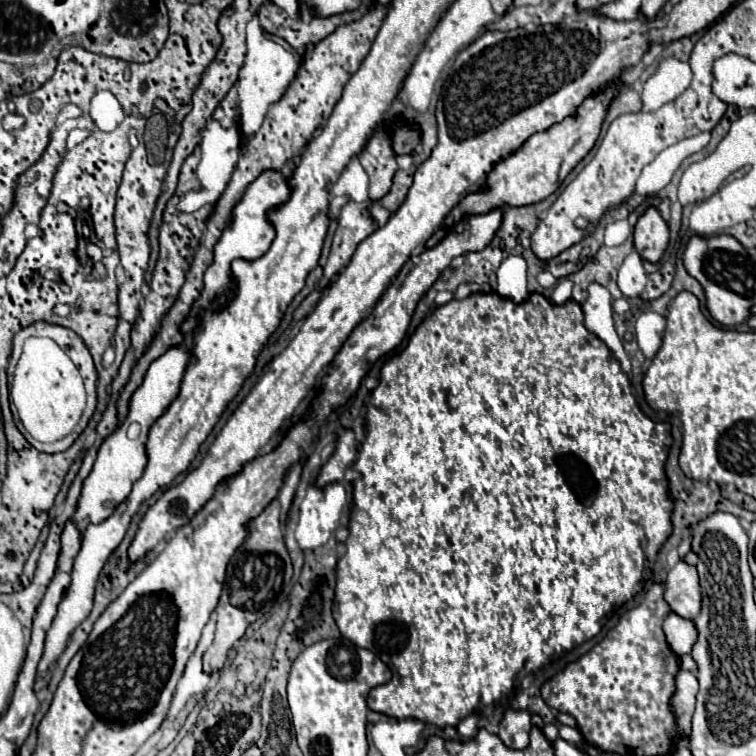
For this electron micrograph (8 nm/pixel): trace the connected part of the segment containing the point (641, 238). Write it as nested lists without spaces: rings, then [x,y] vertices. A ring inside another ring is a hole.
[[[647,207],[635,225],[635,249],[645,261],[657,263],[669,243],[669,227],[657,207]]]

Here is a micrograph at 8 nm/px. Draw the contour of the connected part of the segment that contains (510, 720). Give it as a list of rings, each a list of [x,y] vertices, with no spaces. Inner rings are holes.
[[[507,709],[499,723],[499,737],[511,749],[525,749],[529,745],[529,729],[531,729],[531,713]]]

